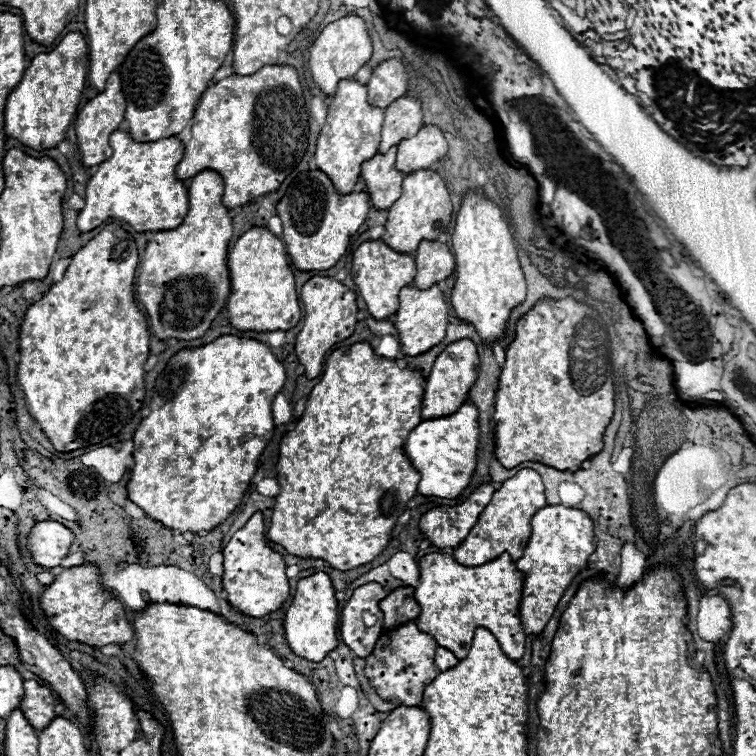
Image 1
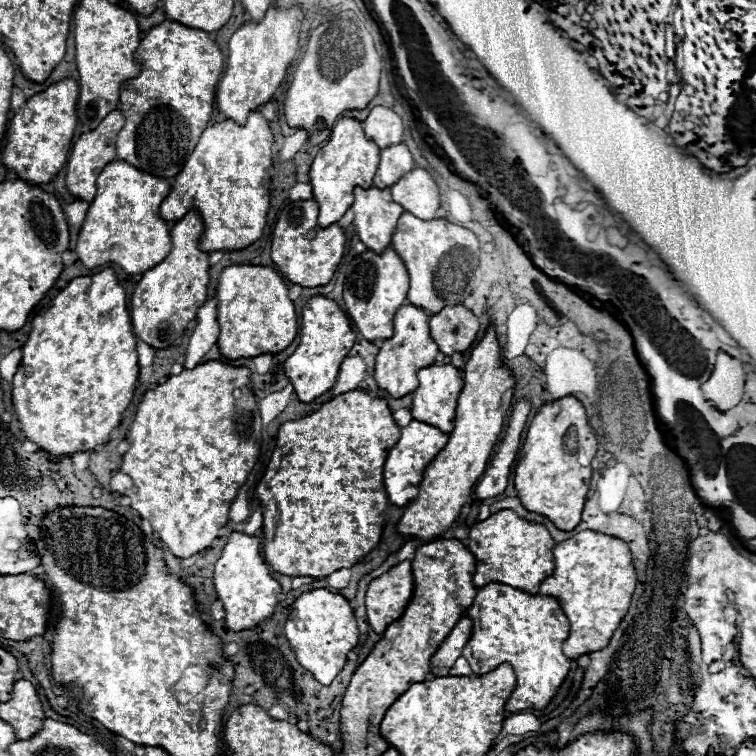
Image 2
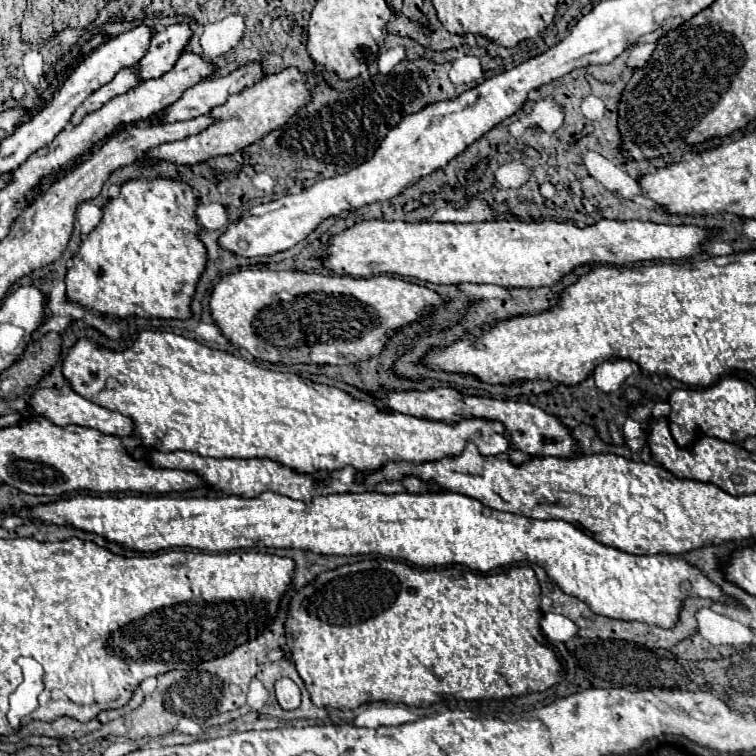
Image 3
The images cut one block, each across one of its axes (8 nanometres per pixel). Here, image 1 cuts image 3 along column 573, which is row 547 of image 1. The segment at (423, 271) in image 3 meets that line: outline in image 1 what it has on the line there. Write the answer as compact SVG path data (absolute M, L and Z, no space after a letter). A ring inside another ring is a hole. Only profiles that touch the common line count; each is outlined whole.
M256 512L244 528L240 528L232 540L222 548L224 554L224 576L222 576L222 586L228 594L228 604L232 608L236 608L238 612L252 616L252 618L260 618L266 616L274 610L278 610L284 600L290 594L290 586L288 586L288 578L284 574L286 564L282 554L274 552L268 544L266 544L266 536L264 536L264 516L262 512Z

